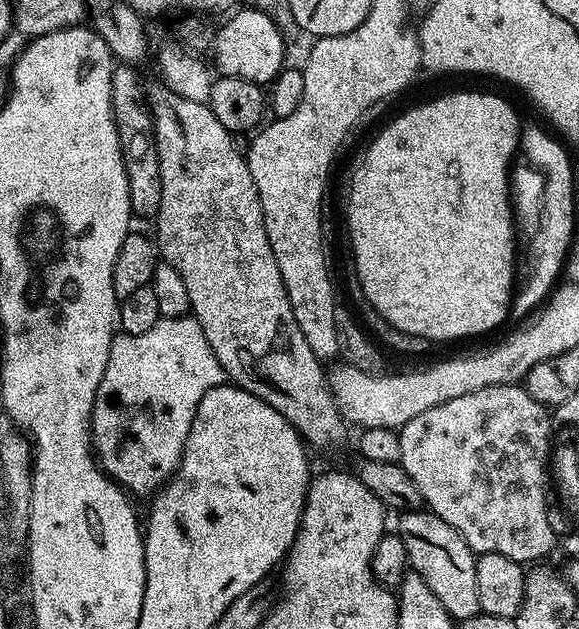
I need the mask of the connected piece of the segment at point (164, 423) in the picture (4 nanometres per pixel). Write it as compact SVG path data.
M186 316L183 318L161 318L155 328L150 328L148 332L143 332L140 336L131 336L130 334L118 333L114 337L109 355L107 356L107 368L103 368L103 380L99 380L99 392L95 396L93 405L93 424L91 427L91 446L95 451L95 457L102 470L124 488L130 495L149 494L161 489L170 478L173 477L177 465L181 463L181 453L187 444L187 436L191 432L191 424L195 420L195 412L199 408L199 400L211 388L226 385L225 370L215 360L215 352L211 352L211 344L207 344L207 336L203 336L203 328L199 328L196 318Z

